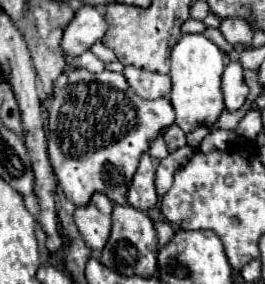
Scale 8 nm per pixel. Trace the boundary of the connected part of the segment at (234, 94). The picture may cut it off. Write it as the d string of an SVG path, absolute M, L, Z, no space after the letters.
M230 62L222 74L222 90L224 90L224 104L228 112L238 110L246 96L248 96L248 86L244 82L244 70L238 62Z

